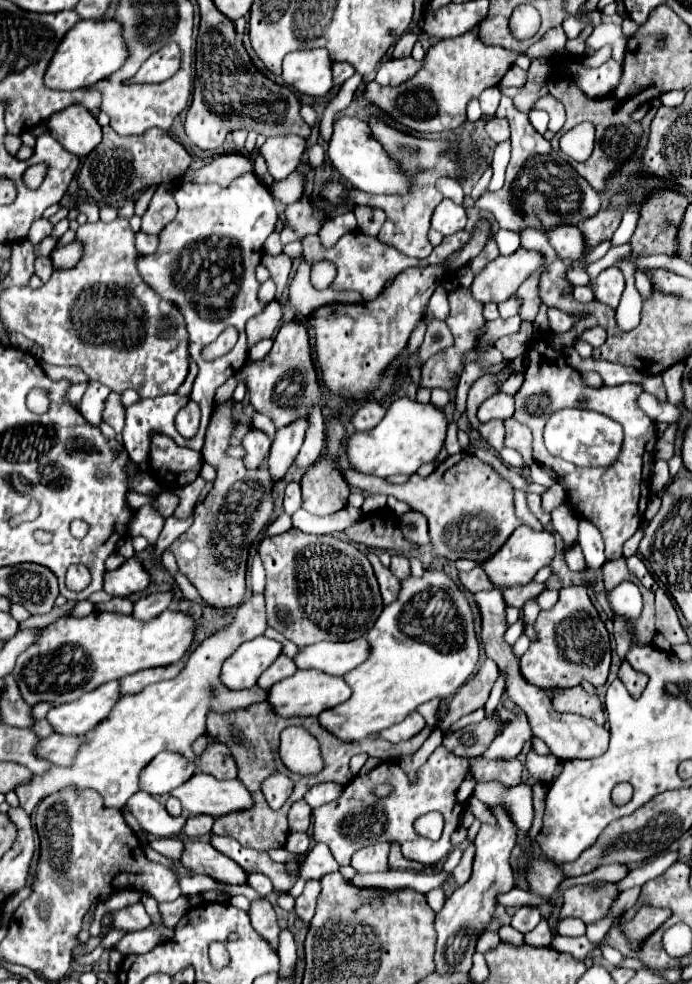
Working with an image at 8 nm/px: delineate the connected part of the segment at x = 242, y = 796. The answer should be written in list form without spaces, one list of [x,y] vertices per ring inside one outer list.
[[[195,772],[189,782],[169,792],[169,796],[181,802],[185,816],[209,814],[217,818],[253,806],[249,790],[239,780],[217,780],[203,772]]]

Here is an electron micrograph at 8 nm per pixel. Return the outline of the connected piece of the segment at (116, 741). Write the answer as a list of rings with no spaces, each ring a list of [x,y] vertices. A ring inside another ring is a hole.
[[[253,594],[239,606],[229,626],[197,646],[197,650],[189,656],[185,668],[173,680],[147,686],[141,694],[121,696],[109,712],[109,718],[105,718],[105,722],[99,722],[93,730],[85,734],[85,740],[71,766],[51,766],[51,770],[47,770],[45,774],[33,774],[29,782],[17,786],[15,792],[21,806],[31,812],[49,794],[73,786],[75,790],[95,790],[97,794],[101,794],[107,806],[121,808],[129,800],[129,796],[139,790],[139,772],[159,752],[181,752],[194,763],[196,755],[192,744],[205,734],[205,718],[209,708],[213,708],[215,712],[227,712],[265,700],[265,690],[261,688],[233,692],[219,682],[219,672],[225,658],[243,642],[261,636],[265,628],[265,598]],[[209,688],[213,688],[213,692],[209,692]]]

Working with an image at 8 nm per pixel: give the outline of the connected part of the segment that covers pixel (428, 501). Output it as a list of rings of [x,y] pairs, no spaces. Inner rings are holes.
[[[469,452],[453,454],[445,462],[441,462],[429,478],[423,480],[421,476],[413,474],[405,484],[391,484],[377,476],[359,474],[345,464],[341,464],[341,474],[351,488],[361,488],[371,494],[395,496],[425,514],[425,518],[429,520],[433,554],[449,560],[471,558],[475,562],[481,562],[495,554],[509,538],[509,534],[513,534],[513,530],[523,524],[515,516],[513,486],[505,478],[501,478],[489,464],[481,462]]]

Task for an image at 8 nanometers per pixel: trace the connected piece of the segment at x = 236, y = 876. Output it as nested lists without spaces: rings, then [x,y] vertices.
[[[187,840],[181,860],[195,876],[205,874],[223,884],[247,884],[247,872],[229,856],[219,854],[209,842]]]

